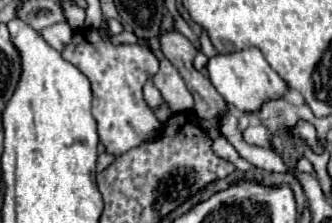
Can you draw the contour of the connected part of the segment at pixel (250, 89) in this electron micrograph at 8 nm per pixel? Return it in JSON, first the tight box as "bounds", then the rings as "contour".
{"bounds":[207,47,285,111],"contour":[[[249,47],[233,53],[217,53],[209,57],[207,71],[215,89],[223,95],[223,99],[239,111],[257,111],[265,99],[281,97],[285,91],[285,81],[269,67],[263,53],[257,47]]]}

